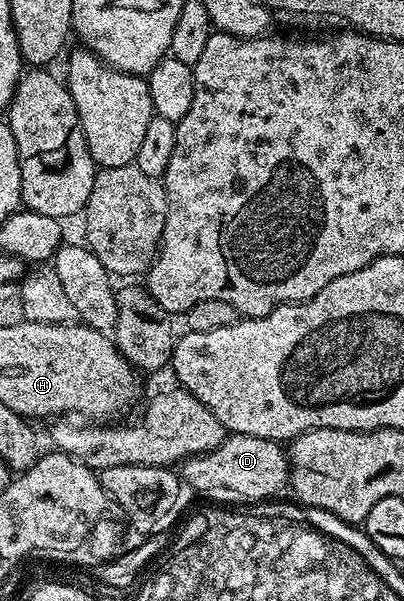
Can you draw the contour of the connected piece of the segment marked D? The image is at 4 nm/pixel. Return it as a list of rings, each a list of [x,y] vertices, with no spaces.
[[[251,434],[226,435],[218,448],[202,456],[180,461],[179,475],[201,496],[217,506],[252,506],[268,501],[289,484],[289,457],[276,440],[255,438]]]

